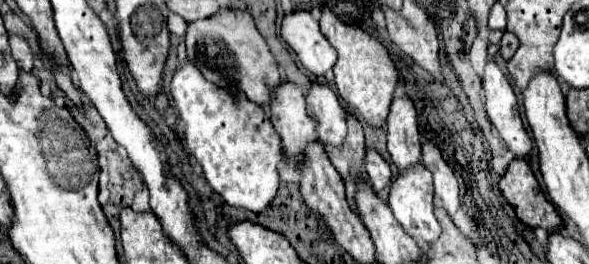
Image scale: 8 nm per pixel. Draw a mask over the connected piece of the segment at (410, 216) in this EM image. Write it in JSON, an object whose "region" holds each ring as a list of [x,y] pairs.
{"region":[[[417,163],[415,167],[407,169],[405,173],[401,173],[397,177],[397,181],[391,185],[391,193],[389,193],[389,207],[395,215],[395,219],[401,223],[401,227],[405,229],[405,233],[413,239],[421,239],[427,245],[431,245],[433,241],[439,239],[441,227],[435,219],[435,207],[433,207],[433,177],[431,173],[425,169],[425,165]]]}

